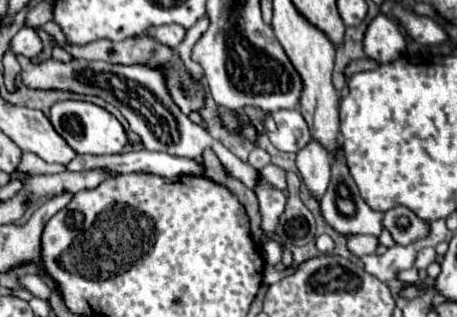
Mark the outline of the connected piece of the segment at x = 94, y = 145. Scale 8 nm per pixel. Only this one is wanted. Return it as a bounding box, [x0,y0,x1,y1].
[50,100,128,154]

